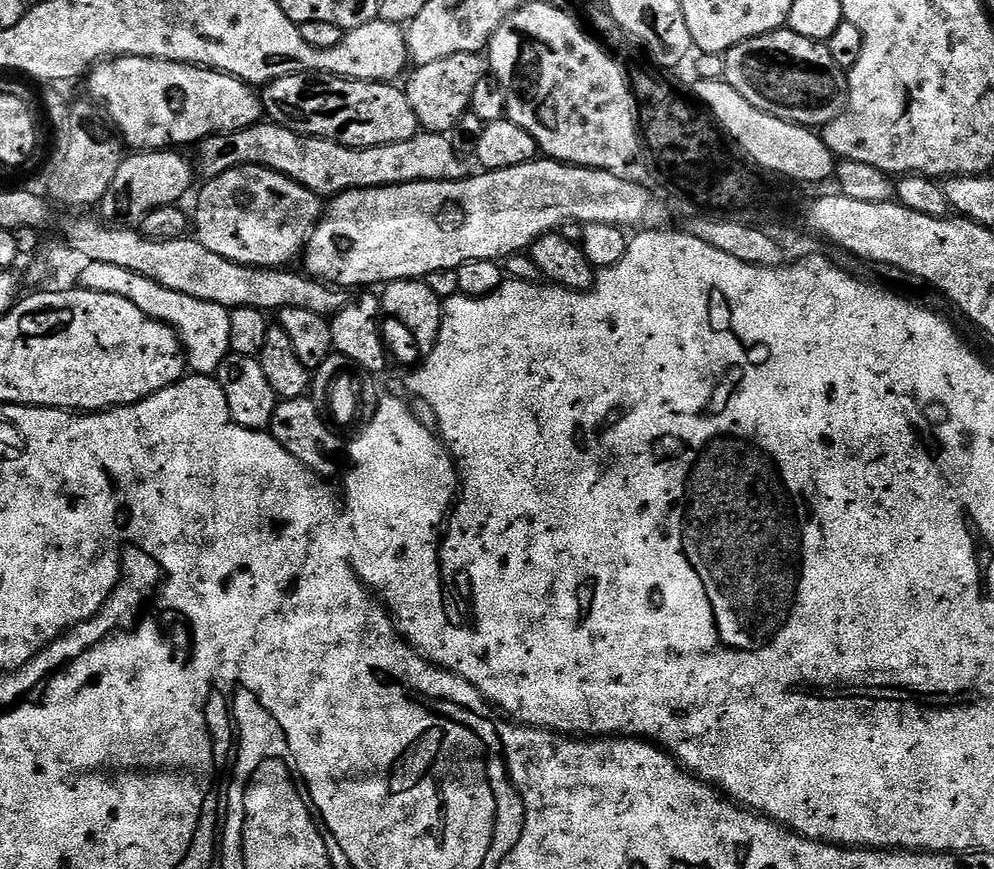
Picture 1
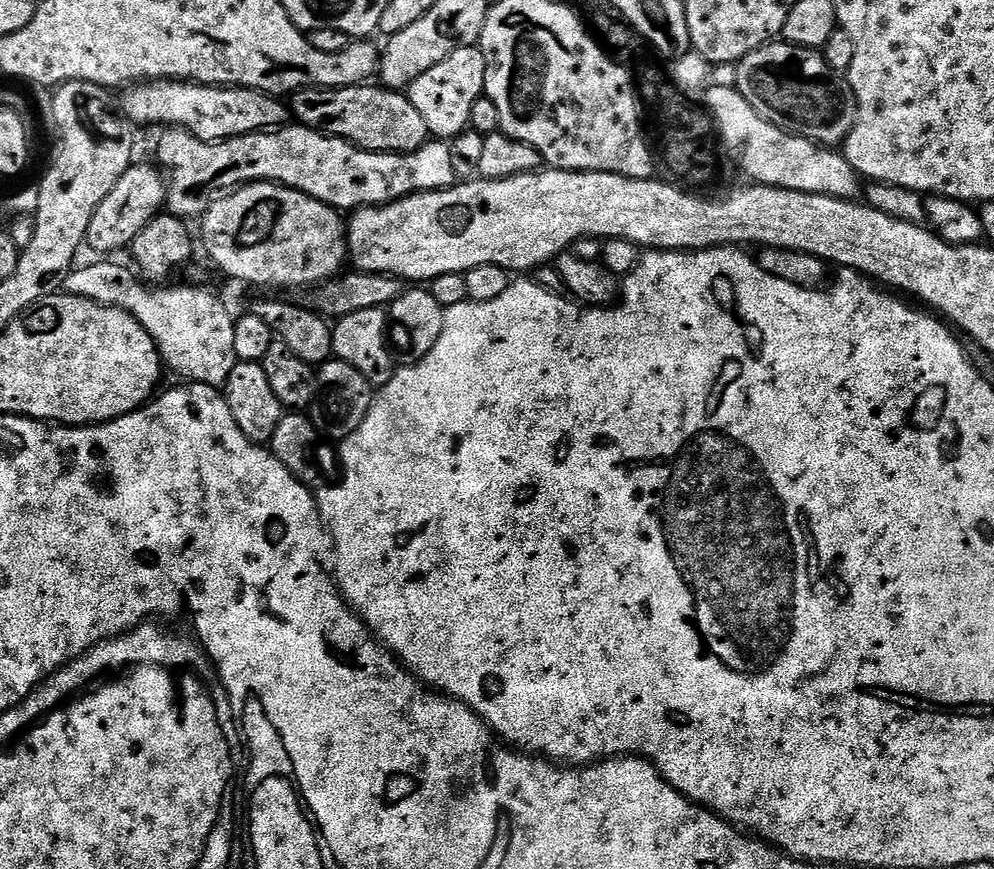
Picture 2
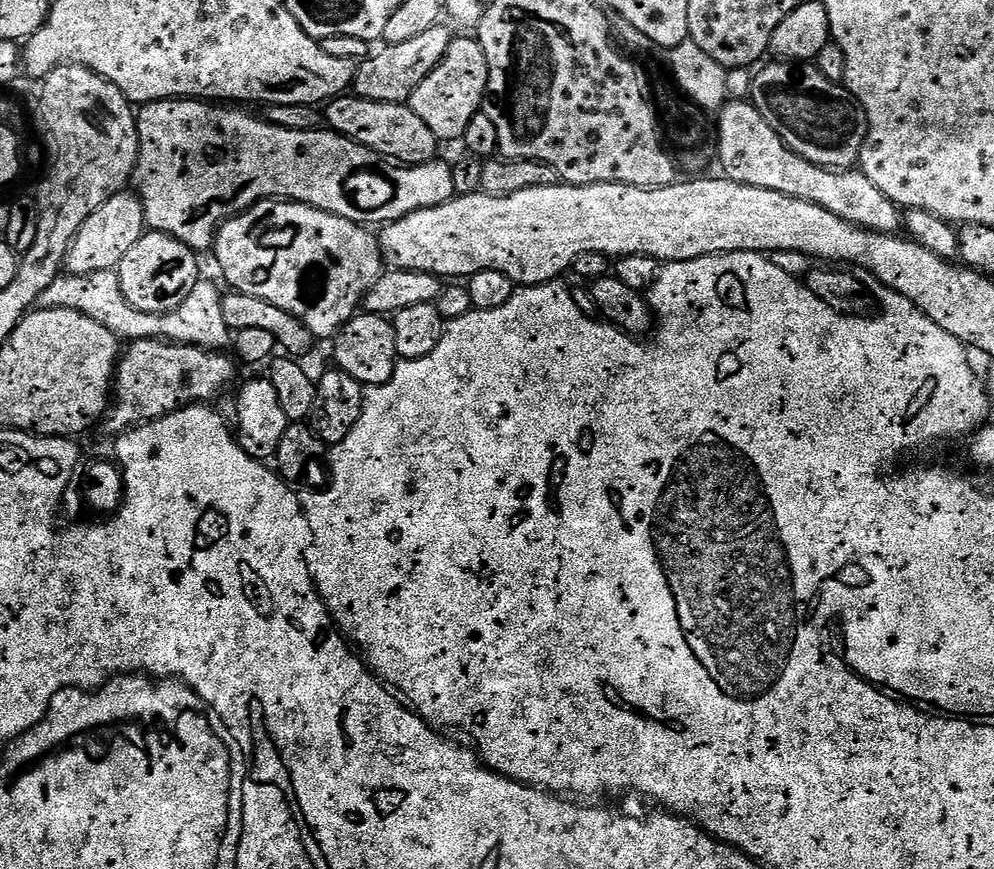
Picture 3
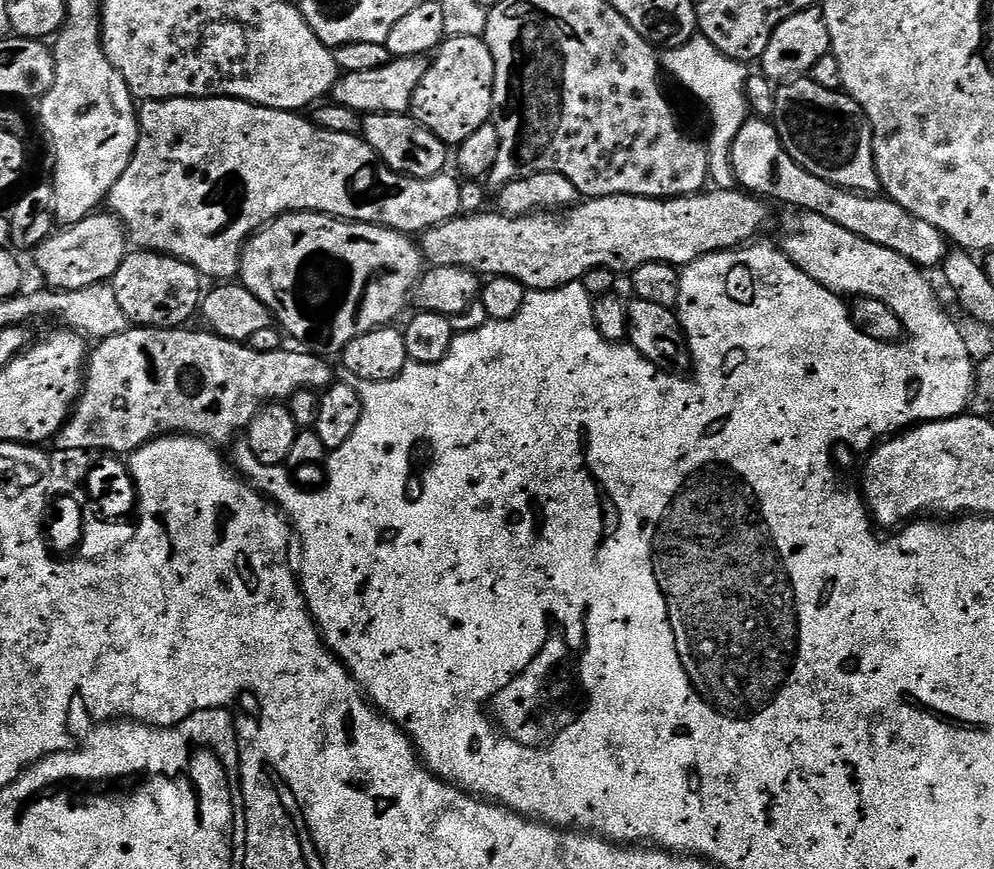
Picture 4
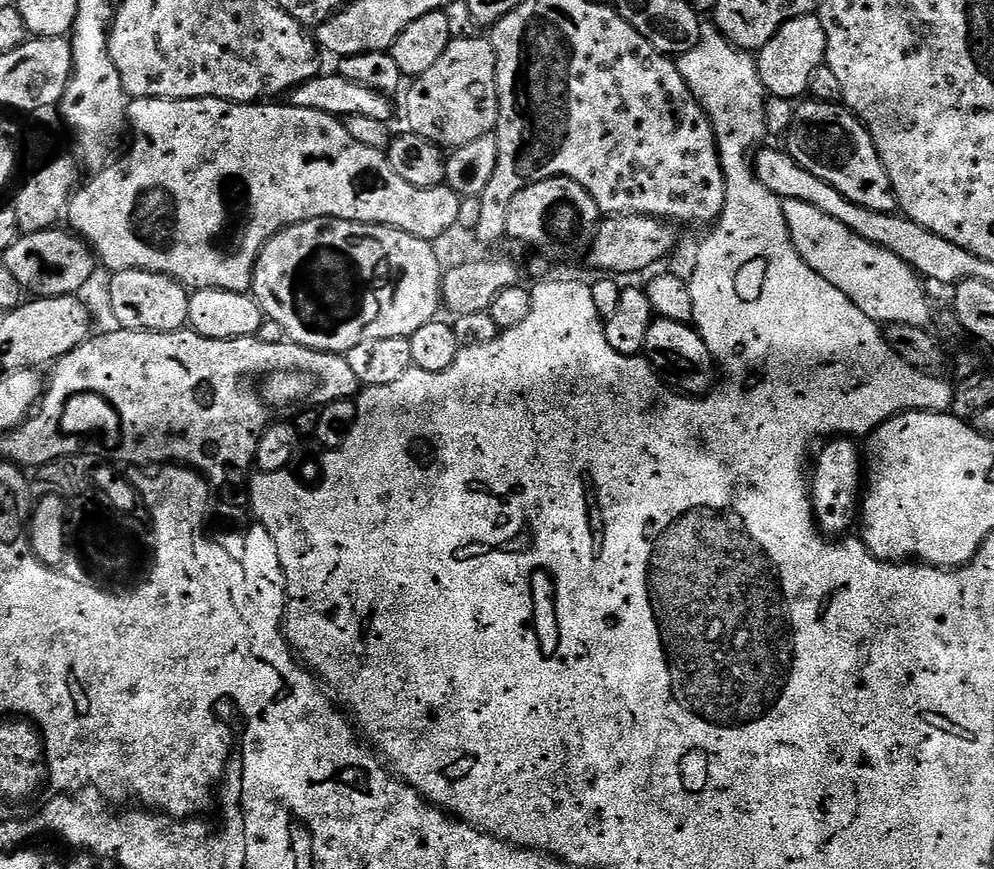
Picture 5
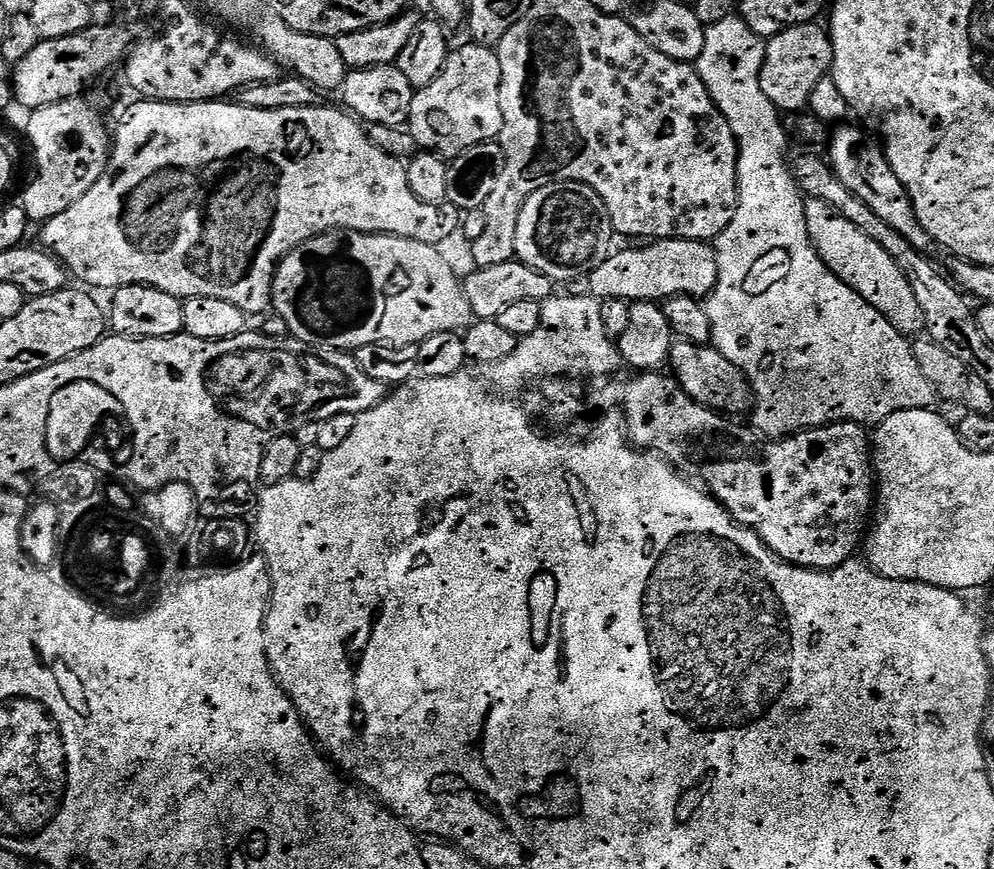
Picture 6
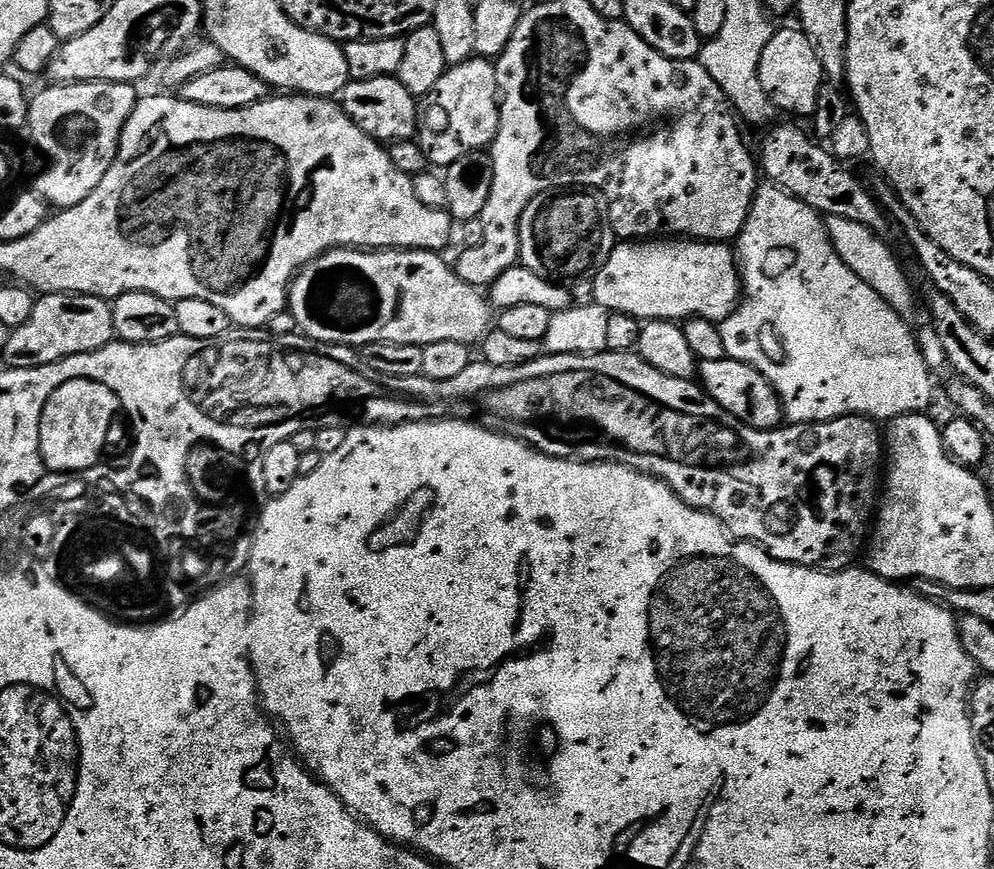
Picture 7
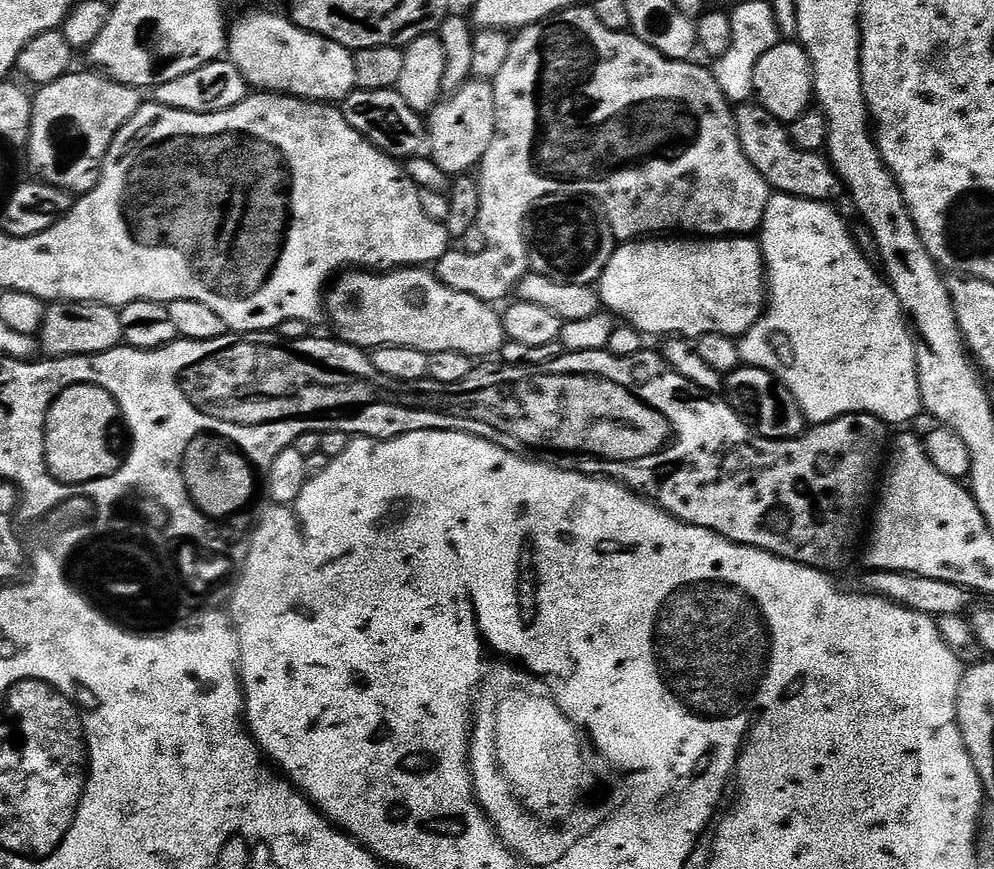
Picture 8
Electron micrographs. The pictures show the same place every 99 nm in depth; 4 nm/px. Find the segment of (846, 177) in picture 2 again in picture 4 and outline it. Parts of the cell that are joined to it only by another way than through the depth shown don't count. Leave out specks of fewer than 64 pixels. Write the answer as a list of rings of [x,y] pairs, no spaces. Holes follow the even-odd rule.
[[[748,119],[742,130],[738,130],[732,143],[732,172],[741,189],[768,202],[777,200],[780,204],[789,204],[801,213],[822,215],[867,242],[894,250],[921,270],[939,269],[943,265],[944,257],[950,251],[950,244],[937,228],[930,226],[930,222],[914,218],[910,210],[902,210],[898,202],[883,194],[865,194],[839,188],[810,174],[802,166],[798,166],[794,158],[790,158],[776,132],[775,123],[765,120]]]

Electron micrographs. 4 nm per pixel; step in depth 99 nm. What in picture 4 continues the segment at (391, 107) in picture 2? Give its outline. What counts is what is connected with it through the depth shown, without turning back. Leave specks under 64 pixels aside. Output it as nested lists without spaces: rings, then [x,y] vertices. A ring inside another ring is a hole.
[[[374,112],[365,115],[362,120],[362,138],[378,153],[380,163],[404,176],[413,176],[419,180],[434,178],[441,175],[447,169],[444,167],[450,164],[449,145],[430,134],[426,126],[422,126],[408,114]]]

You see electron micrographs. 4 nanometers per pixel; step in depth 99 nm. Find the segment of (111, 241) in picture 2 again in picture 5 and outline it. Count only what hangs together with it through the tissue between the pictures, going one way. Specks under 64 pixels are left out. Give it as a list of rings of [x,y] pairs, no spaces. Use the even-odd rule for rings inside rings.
[[[57,226],[34,234],[23,234],[3,252],[2,262],[14,278],[23,286],[25,293],[33,297],[71,296],[79,293],[92,280],[98,269],[98,257],[88,241],[81,240],[75,232]]]

